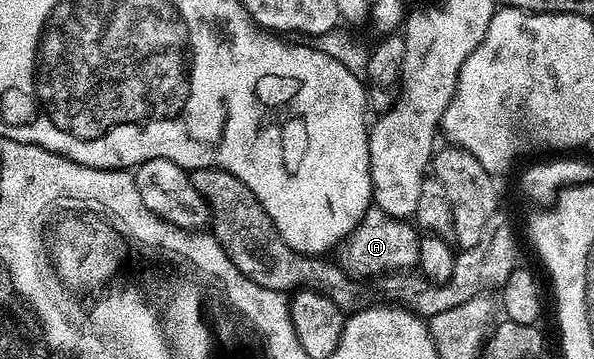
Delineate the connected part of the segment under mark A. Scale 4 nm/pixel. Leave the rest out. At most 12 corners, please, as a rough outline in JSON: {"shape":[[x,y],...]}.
{"shape":[[372,206],[339,245],[352,274],[417,267],[411,223]]}

